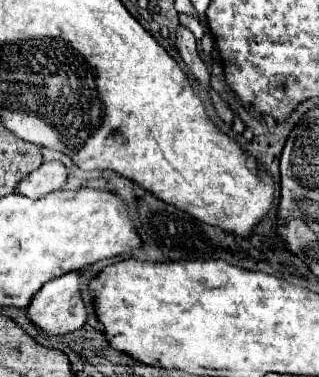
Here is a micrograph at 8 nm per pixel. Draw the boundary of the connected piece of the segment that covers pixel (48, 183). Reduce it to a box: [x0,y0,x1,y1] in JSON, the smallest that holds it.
[16,161,68,199]

